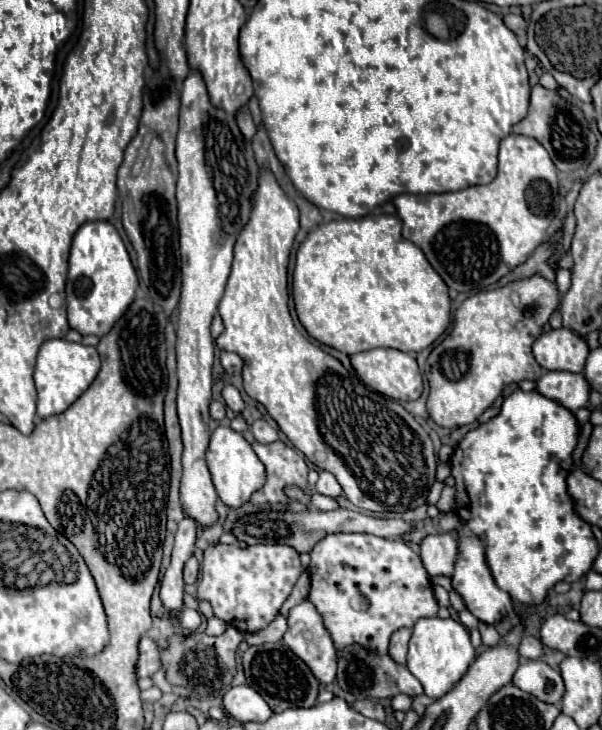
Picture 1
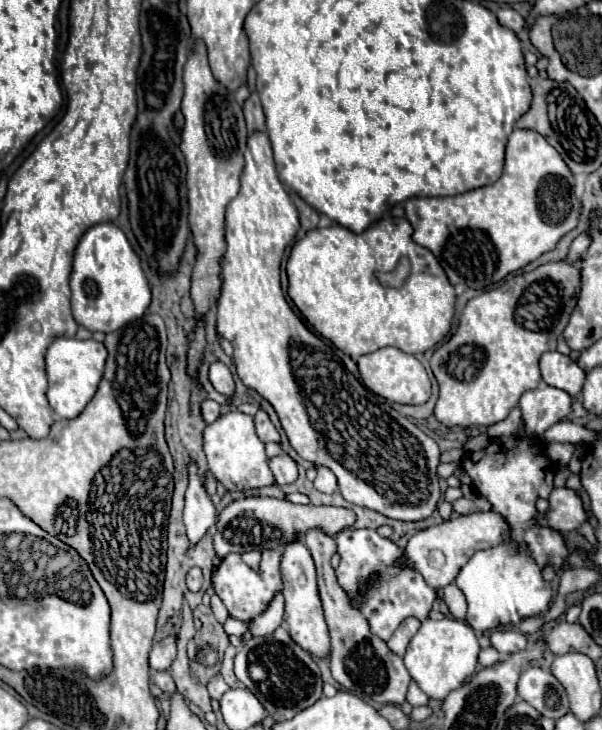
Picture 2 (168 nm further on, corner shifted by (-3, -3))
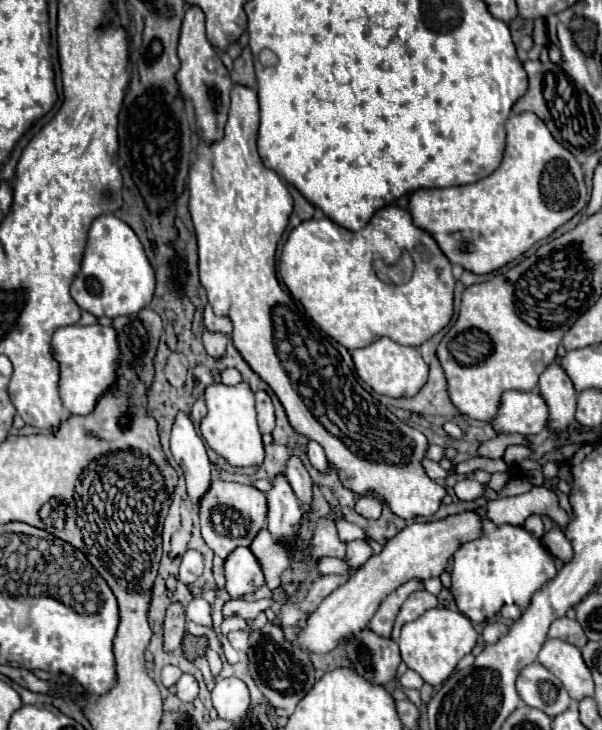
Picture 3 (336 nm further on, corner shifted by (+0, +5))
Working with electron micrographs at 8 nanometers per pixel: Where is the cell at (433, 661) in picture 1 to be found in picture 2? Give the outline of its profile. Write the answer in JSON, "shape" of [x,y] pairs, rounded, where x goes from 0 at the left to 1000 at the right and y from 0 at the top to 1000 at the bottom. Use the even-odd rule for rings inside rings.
{"shape":[[[738,845],[731,851],[708,848],[694,867],[678,881],[671,911],[681,927],[714,958],[738,958],[748,947],[761,944],[771,936],[771,930],[777,930],[787,922],[794,895],[797,884],[777,853],[751,845]]]}

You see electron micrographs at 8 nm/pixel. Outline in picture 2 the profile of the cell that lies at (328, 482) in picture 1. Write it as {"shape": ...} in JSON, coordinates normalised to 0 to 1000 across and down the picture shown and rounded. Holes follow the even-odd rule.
{"shape":[[[525,640],[528,642],[528,651],[522,656],[522,667],[535,675],[555,675],[561,673],[561,662],[558,662],[558,651],[545,642],[545,640]]]}

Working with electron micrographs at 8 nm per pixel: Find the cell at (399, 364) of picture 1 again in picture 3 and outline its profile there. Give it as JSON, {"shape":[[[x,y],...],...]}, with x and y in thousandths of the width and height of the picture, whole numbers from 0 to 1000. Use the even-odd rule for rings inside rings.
{"shape":[[[633,462],[603,478],[586,481],[586,497],[593,514],[630,541],[643,544],[686,544],[709,525],[713,503],[689,475],[673,475],[646,462]]]}

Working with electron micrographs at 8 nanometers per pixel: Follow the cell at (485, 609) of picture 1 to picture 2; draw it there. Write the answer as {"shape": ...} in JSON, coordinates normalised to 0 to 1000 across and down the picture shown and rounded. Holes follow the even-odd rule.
{"shape":[[[854,738],[784,760],[764,779],[757,801],[777,823],[774,853],[791,864],[814,864],[827,856],[860,858],[870,847],[907,840],[920,818],[917,801],[900,793],[897,777],[880,763],[877,749],[857,744]]]}

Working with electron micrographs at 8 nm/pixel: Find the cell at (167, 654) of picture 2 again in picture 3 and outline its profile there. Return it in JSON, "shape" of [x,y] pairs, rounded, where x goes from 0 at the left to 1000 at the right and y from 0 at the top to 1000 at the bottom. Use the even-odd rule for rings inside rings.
{"shape":[[[284,826],[277,832],[274,845],[274,892],[294,892],[307,867],[307,837],[297,826]]]}

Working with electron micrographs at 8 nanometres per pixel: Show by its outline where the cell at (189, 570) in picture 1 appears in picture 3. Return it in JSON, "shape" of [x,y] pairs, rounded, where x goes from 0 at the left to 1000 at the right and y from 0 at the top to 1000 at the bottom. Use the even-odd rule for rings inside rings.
{"shape":[[[314,752],[304,760],[304,771],[301,771],[301,779],[297,779],[297,793],[307,801],[321,801],[324,793],[334,790],[334,785],[337,785],[337,763],[334,763],[331,755]]]}

